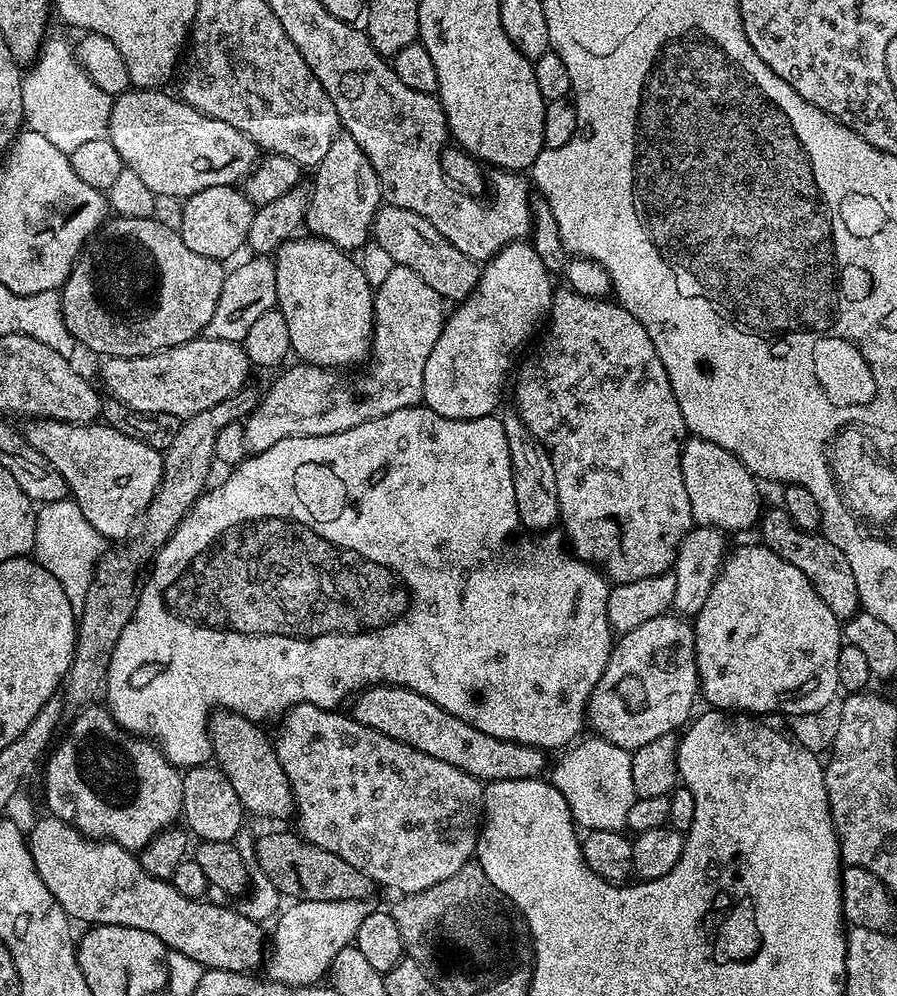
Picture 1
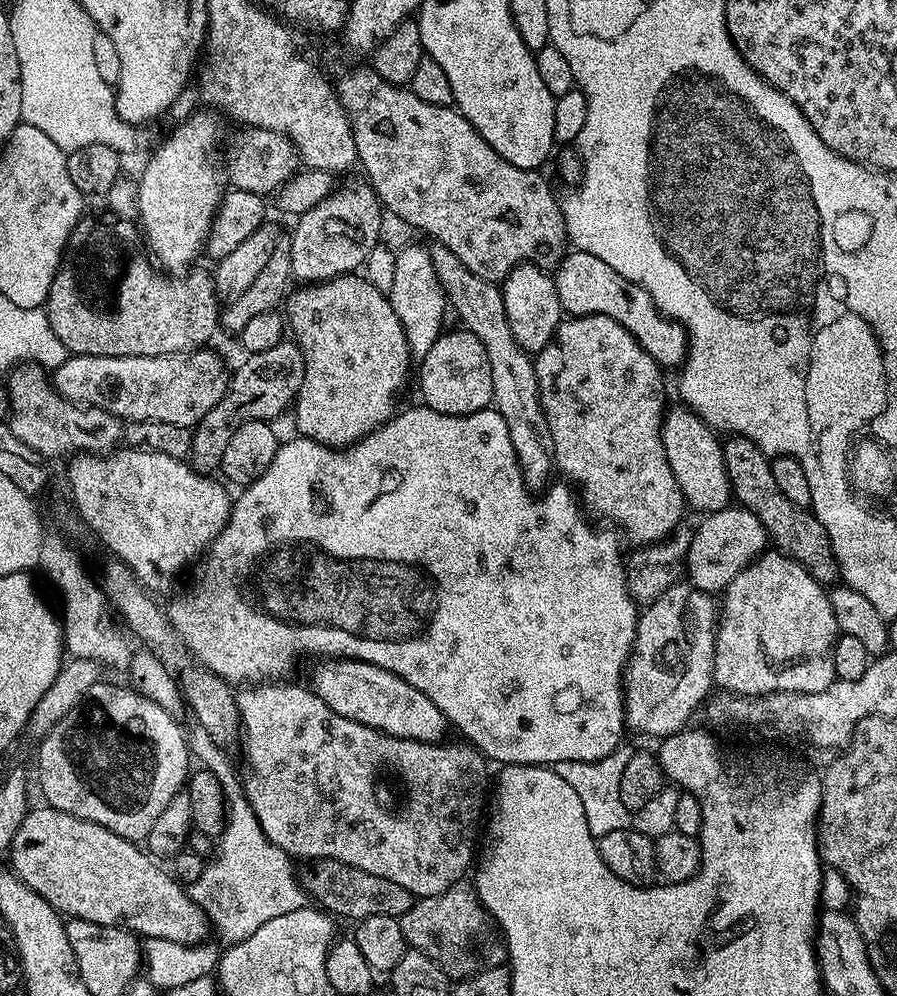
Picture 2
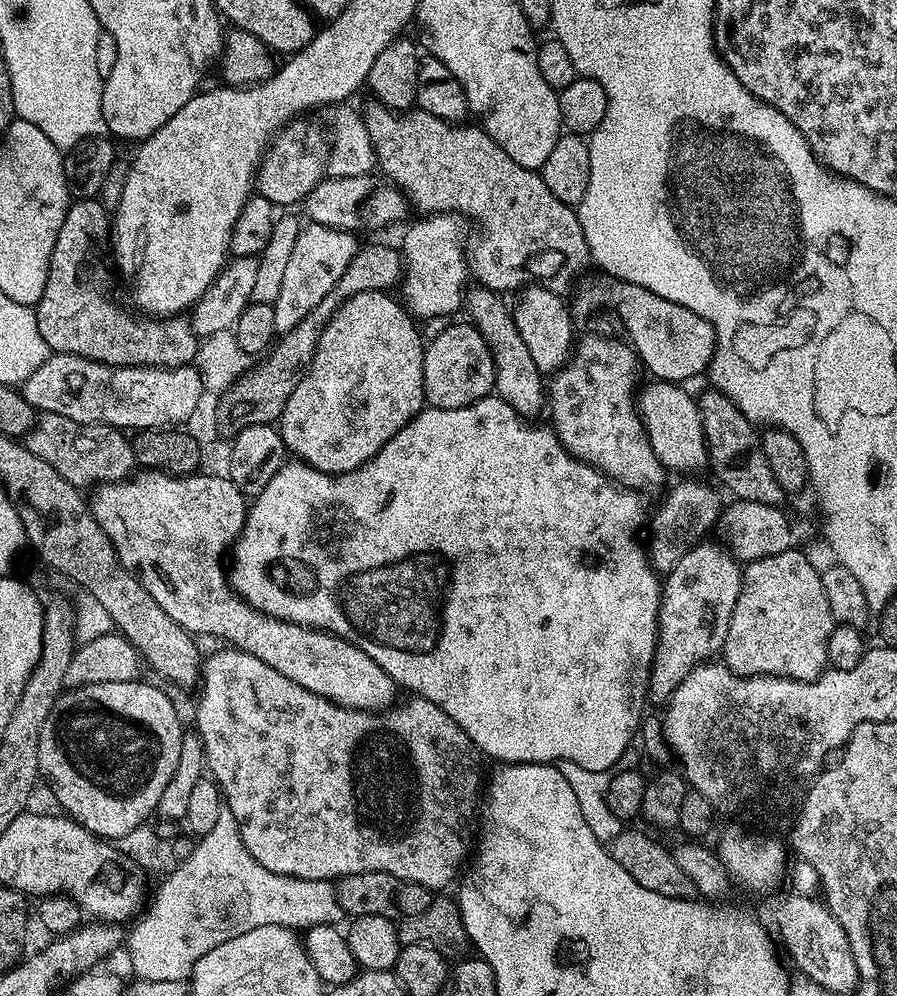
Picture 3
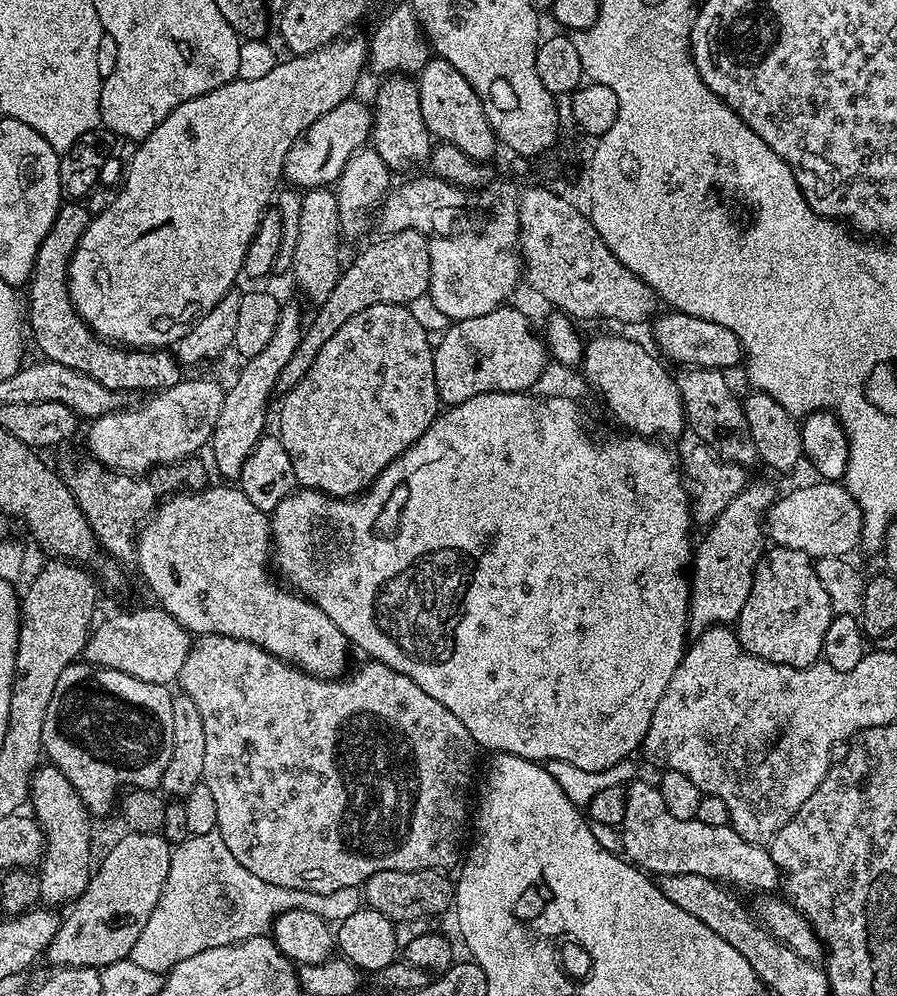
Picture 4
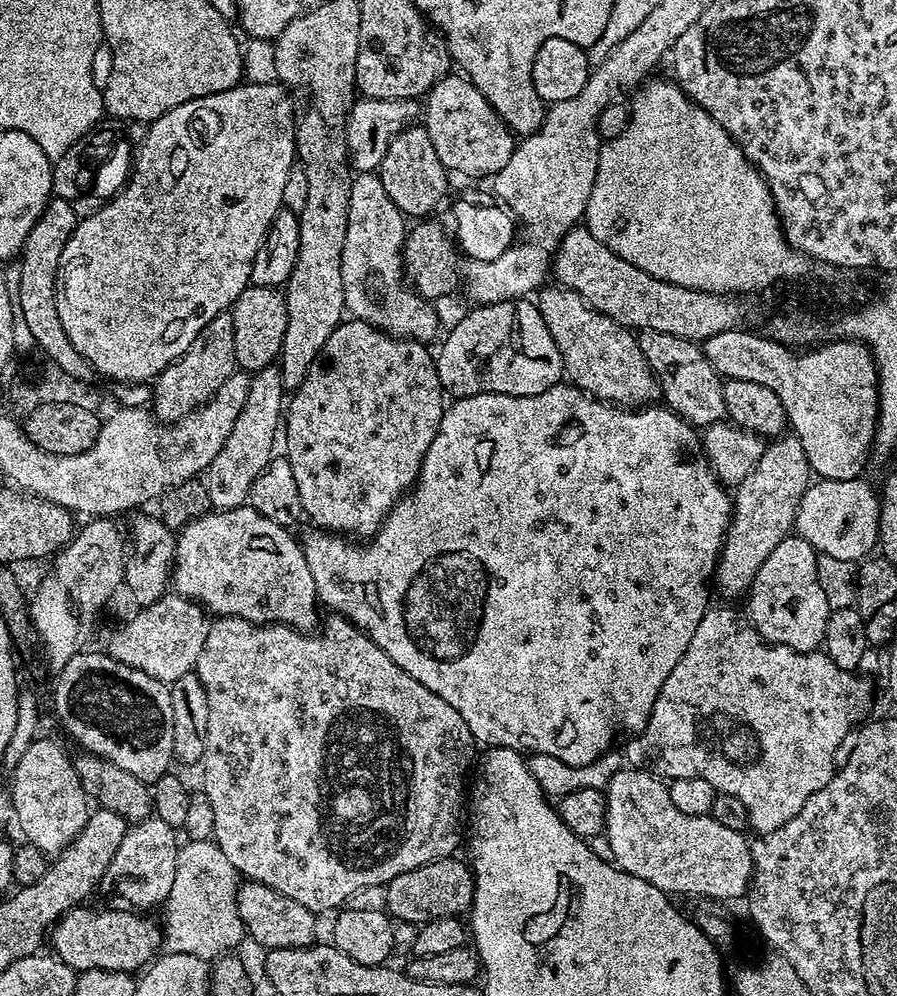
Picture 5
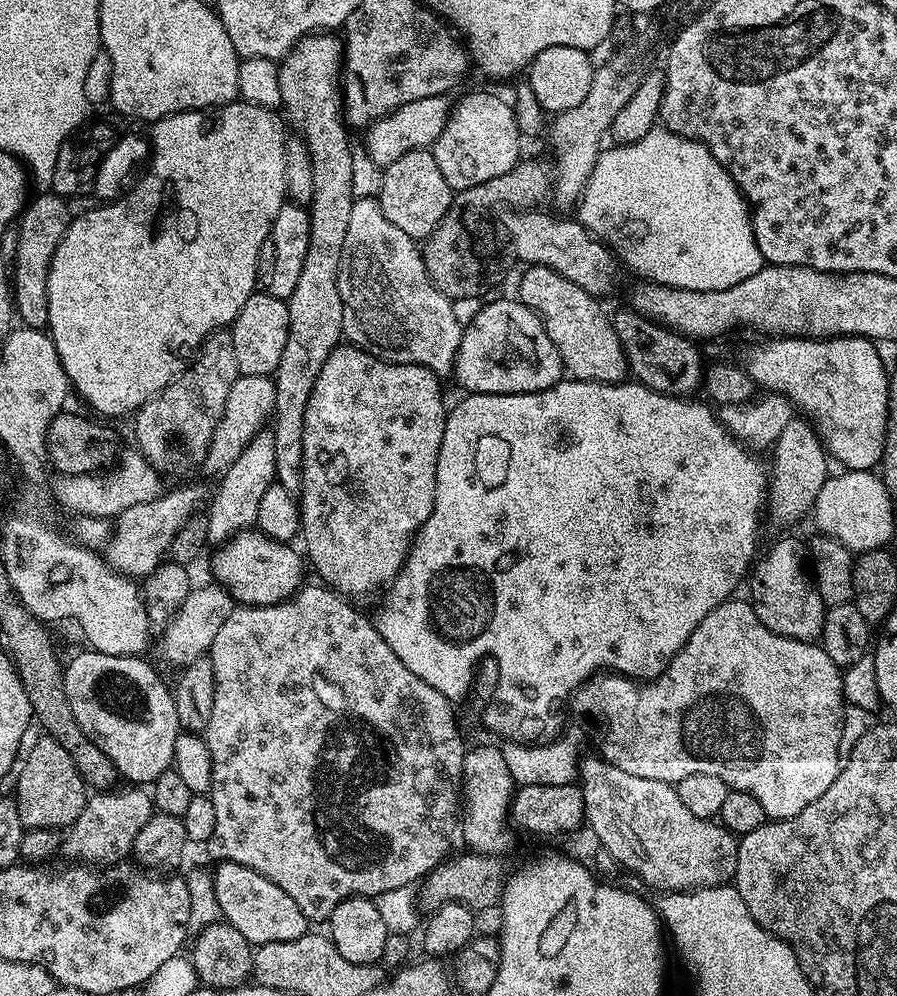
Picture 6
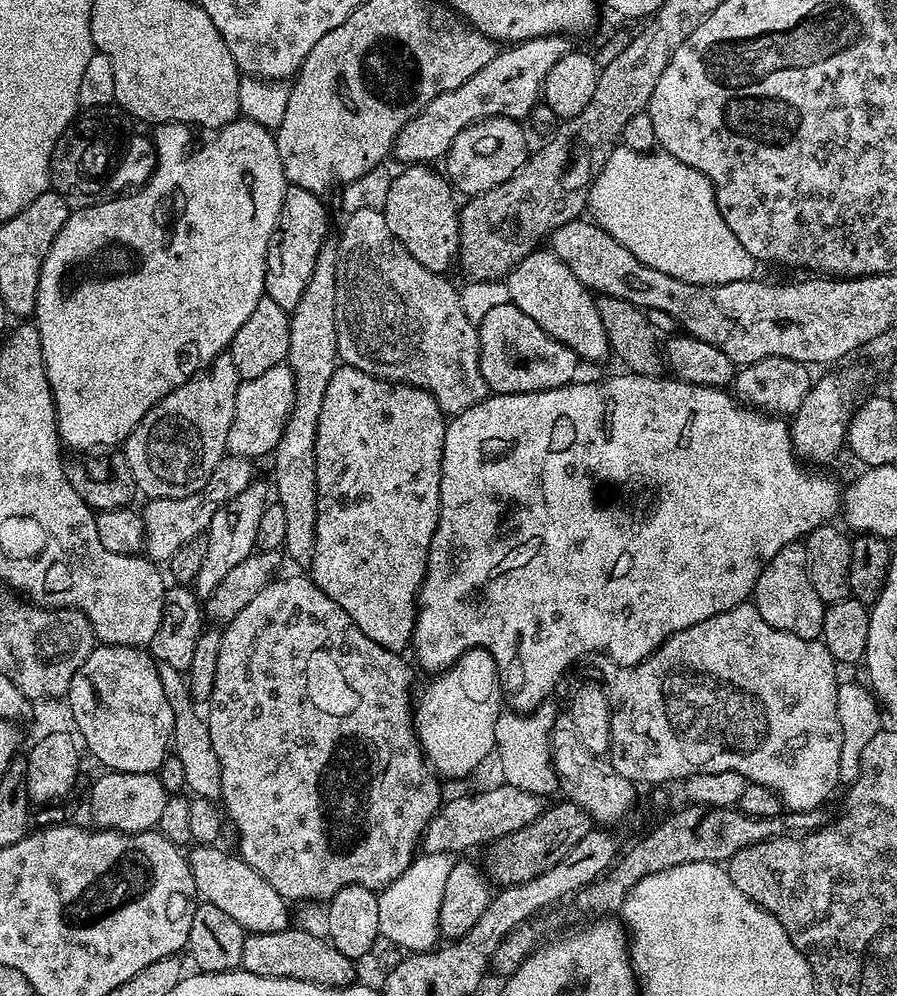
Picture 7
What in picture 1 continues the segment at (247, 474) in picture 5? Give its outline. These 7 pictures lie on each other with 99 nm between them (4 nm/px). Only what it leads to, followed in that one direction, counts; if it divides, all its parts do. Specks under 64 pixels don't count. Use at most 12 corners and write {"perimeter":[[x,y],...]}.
{"perimeter":[[340,134],[315,165],[304,228],[363,249],[382,207],[362,146]]}

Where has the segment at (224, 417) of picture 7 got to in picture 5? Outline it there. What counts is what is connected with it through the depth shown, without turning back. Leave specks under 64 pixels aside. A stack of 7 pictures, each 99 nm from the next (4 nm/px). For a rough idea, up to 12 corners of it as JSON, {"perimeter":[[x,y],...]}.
{"perimeter":[[214,318],[154,381],[170,425],[237,372],[234,322]]}

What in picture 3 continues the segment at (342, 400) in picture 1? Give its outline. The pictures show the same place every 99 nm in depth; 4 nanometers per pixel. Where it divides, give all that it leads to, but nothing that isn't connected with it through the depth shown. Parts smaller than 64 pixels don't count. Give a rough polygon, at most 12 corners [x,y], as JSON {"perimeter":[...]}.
{"perimeter":[[461,217],[404,232],[403,303],[413,317],[461,311],[470,280]]}

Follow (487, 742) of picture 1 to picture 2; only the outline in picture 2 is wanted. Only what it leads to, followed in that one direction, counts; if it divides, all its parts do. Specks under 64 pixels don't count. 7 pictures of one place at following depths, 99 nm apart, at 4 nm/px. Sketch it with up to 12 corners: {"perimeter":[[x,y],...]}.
{"perimeter":[[324,658],[310,687],[334,714],[441,743],[442,710],[398,674]]}

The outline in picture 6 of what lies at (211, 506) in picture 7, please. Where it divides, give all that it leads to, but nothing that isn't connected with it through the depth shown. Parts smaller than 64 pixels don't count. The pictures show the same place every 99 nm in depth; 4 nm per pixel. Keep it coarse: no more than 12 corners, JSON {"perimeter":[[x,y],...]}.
{"perimeter":[[196,484],[115,517],[106,561],[143,578],[206,500]]}

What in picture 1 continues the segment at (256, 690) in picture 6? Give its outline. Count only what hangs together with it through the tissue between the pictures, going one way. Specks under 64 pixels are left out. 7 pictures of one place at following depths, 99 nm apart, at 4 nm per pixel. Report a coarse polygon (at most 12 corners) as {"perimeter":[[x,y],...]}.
{"perimeter":[[340,710],[274,747],[299,835],[396,894],[475,857],[484,784]]}

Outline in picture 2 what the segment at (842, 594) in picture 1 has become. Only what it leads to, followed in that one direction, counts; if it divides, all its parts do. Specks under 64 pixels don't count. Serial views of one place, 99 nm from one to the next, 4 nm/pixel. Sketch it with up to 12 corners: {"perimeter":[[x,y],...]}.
{"perimeter":[[745,436],[723,441],[733,497],[771,547],[835,585],[830,538],[774,483],[772,460]]}

